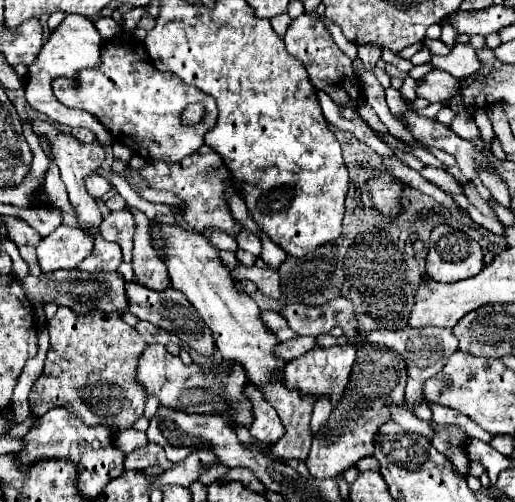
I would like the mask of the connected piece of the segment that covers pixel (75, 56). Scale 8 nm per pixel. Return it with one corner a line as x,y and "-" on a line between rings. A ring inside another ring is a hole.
67,16
59,28
55,32
49,34
49,40
43,44
35,64
29,66
29,74
25,78
25,96
27,96
27,102
41,114
45,114
47,118
51,118
53,122
57,124
63,124
63,126
87,126
89,130
95,132
97,140
105,144
105,148
111,148
113,144
113,138
111,134
103,128
103,124
91,116
89,112
85,110
71,110
71,108
63,108
63,104
59,104
53,96
53,90
51,90
51,82
59,76
67,76
67,78
73,78
77,72
85,70
85,68
97,68
101,64
101,48
103,48
105,40
99,36
95,24
91,20
83,20
81,16

